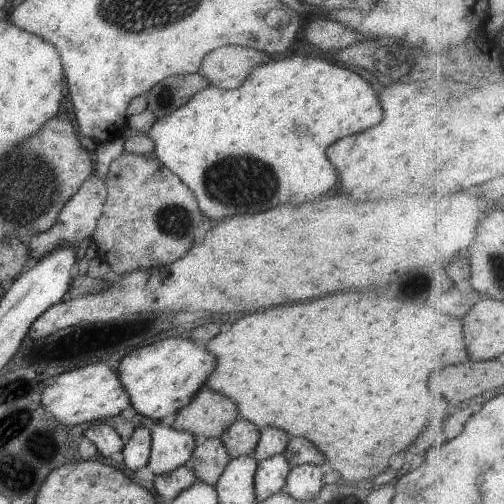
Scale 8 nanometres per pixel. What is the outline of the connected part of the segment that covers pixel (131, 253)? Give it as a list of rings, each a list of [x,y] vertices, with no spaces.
[[[123,152],[117,158],[101,163],[104,167],[106,199],[101,207],[94,231],[90,236],[97,256],[108,264],[111,274],[124,275],[141,268],[169,264],[179,260],[193,244],[195,230],[201,224],[201,212],[192,193],[151,152],[145,154]]]

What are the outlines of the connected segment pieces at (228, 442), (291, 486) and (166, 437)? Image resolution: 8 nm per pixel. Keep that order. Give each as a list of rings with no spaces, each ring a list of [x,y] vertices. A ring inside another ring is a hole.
[[[237,418],[221,433],[219,438],[227,451],[228,458],[234,459],[243,455],[251,456],[259,433],[259,428],[252,422]]]
[[[297,465],[291,467],[286,476],[281,493],[287,493],[291,498],[298,501],[311,500],[324,485],[319,465]]]
[[[153,423],[150,430],[150,453],[146,465],[154,475],[170,473],[174,468],[188,465],[198,439],[188,432]]]

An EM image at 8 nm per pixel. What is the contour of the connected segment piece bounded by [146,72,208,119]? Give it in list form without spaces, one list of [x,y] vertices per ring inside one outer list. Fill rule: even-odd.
[[[187,73],[180,75],[173,75],[161,80],[153,88],[150,88],[146,95],[146,108],[151,110],[155,119],[168,115],[176,108],[184,105],[195,93],[198,93],[201,89],[204,89],[208,85],[208,82],[204,80],[204,76],[199,73]]]

